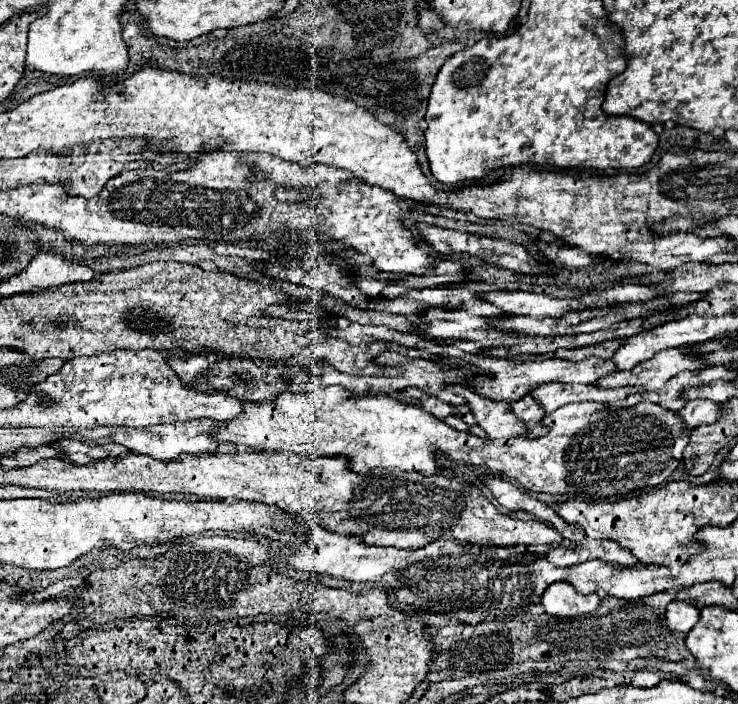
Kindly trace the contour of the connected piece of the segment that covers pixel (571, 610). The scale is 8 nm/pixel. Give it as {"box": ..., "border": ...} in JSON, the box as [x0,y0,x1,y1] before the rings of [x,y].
{"box":[541,583,601,617],"border":[[[567,583],[549,585],[541,597],[545,611],[553,617],[579,617],[585,611],[595,611],[601,603],[599,595],[579,595]]]}

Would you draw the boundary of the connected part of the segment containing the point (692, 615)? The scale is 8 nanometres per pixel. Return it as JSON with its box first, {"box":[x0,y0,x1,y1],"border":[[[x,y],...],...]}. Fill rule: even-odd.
{"box":[665,601,699,633],"border":[[[671,601],[665,609],[665,625],[671,631],[689,633],[699,619],[699,609],[687,601]]]}

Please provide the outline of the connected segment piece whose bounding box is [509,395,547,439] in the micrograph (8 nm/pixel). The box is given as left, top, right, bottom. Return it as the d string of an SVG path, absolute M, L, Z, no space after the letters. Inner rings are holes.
M525 395L519 401L509 403L509 407L517 415L517 419L521 419L527 425L525 437L531 437L533 439L533 437L539 437L539 435L547 433L547 429L539 423L545 413L543 413L543 409L539 409L539 403L535 399L531 399L531 397Z

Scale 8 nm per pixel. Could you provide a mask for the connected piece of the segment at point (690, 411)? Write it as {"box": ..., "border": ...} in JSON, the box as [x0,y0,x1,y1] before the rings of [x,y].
{"box":[677,401,719,429],"border":[[[689,401],[681,411],[677,411],[679,417],[683,417],[683,423],[687,429],[695,429],[705,423],[715,423],[719,419],[719,407],[713,401]]]}

